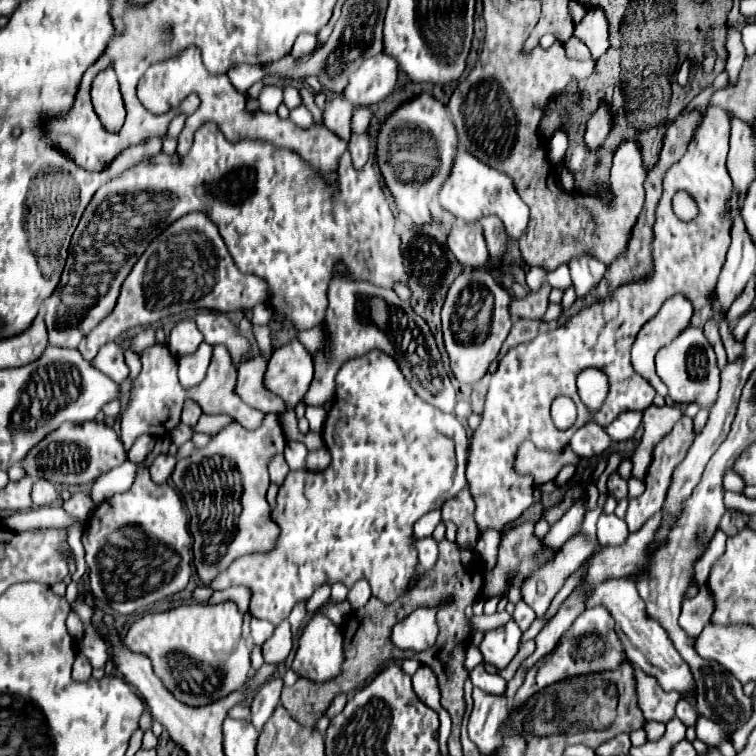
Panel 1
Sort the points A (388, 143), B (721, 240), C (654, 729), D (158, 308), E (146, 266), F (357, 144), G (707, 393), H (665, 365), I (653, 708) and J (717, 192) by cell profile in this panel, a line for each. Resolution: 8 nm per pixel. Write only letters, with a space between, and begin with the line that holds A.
A
B J
C
D E
F
G H
I

